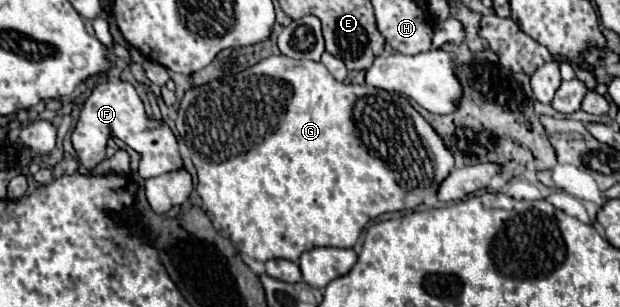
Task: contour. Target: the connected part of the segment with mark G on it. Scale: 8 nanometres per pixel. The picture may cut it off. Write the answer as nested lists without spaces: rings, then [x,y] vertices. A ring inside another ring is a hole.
[[[272,55],[268,59],[258,61],[254,67],[244,69],[238,75],[214,79],[210,83],[188,89],[180,101],[176,129],[178,129],[180,137],[186,141],[186,147],[190,149],[190,159],[198,173],[196,191],[202,197],[202,203],[206,205],[208,213],[214,217],[214,223],[232,241],[236,251],[240,251],[256,261],[268,261],[268,259],[298,261],[300,253],[310,251],[314,247],[354,247],[364,225],[370,219],[374,219],[382,213],[390,213],[390,211],[414,209],[416,205],[420,205],[424,201],[424,197],[434,195],[438,185],[444,181],[444,177],[454,169],[454,157],[442,145],[436,131],[408,103],[408,99],[404,99],[398,93],[388,93],[388,91],[368,87],[368,85],[340,83],[328,73],[328,69],[322,63],[296,61],[286,55]],[[414,167],[430,167],[430,175],[418,175],[418,171],[414,171]]]

